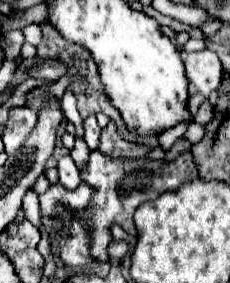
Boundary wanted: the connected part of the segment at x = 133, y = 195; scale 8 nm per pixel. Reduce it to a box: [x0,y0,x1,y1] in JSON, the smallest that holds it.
[81,150,199,262]

